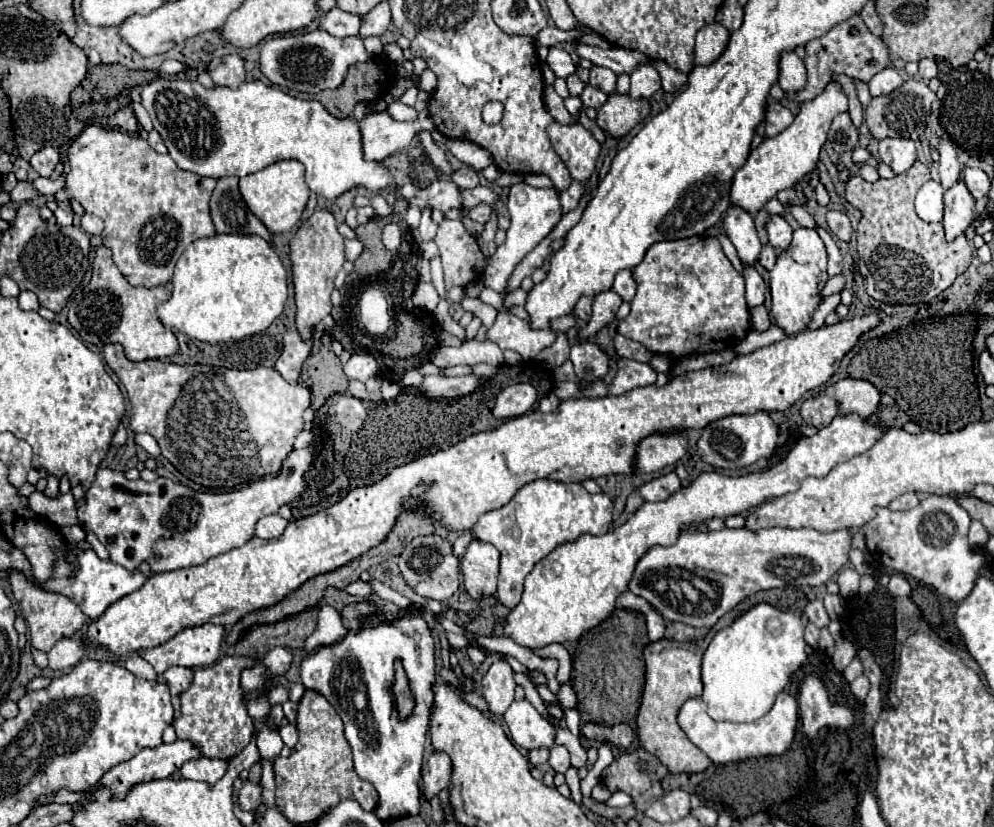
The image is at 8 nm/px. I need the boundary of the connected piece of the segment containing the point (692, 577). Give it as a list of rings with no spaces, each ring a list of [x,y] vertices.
[[[725,528],[719,532],[699,532],[699,530],[683,530],[679,540],[673,546],[653,546],[635,568],[635,574],[629,582],[629,590],[641,598],[645,598],[651,606],[661,610],[661,614],[671,622],[683,622],[695,628],[711,628],[723,614],[735,608],[743,598],[753,596],[761,590],[781,588],[781,586],[821,586],[833,574],[841,570],[841,566],[849,560],[851,532],[817,532],[811,528]]]

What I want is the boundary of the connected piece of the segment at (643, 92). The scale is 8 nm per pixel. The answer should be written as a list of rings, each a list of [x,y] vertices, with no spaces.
[[[643,64],[635,72],[631,72],[631,92],[629,92],[629,96],[633,100],[649,98],[659,88],[661,88],[661,78],[651,64]]]

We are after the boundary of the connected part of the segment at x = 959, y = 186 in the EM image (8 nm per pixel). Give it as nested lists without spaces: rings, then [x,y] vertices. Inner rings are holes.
[[[959,180],[953,188],[945,192],[943,228],[947,242],[957,238],[959,234],[965,234],[973,218],[975,218],[975,198],[969,194],[965,182]]]

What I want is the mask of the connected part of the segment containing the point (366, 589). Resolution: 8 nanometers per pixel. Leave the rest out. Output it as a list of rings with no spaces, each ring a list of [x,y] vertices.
[[[357,580],[357,582],[353,582],[351,586],[343,588],[343,592],[347,592],[347,594],[353,594],[353,596],[361,596],[361,598],[367,598],[367,596],[369,596],[373,590],[371,590],[371,586],[369,586],[369,584],[365,584],[365,582]]]

